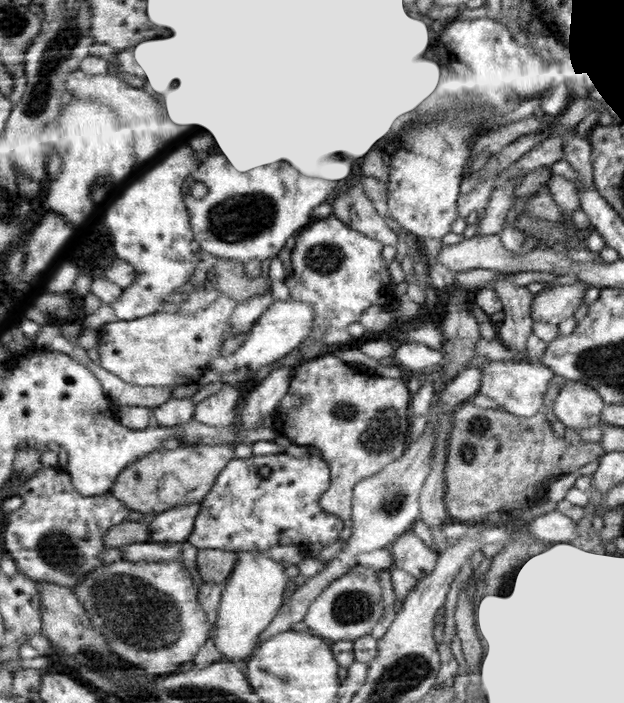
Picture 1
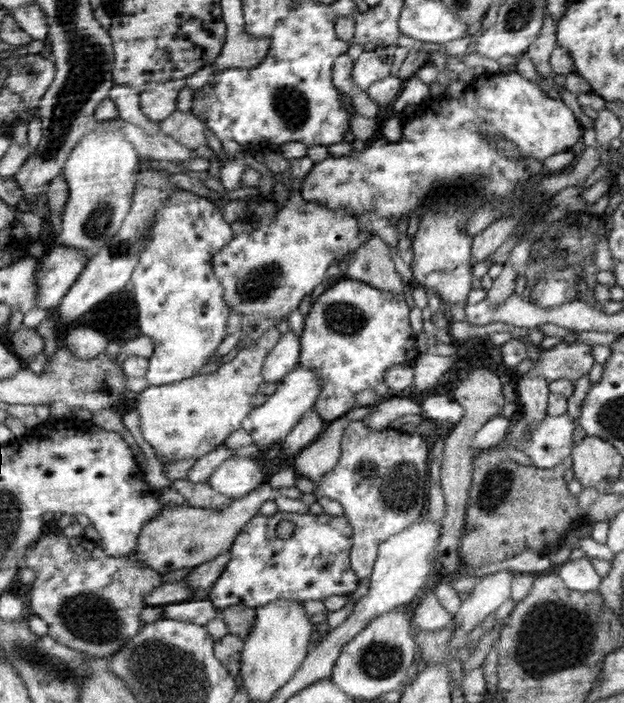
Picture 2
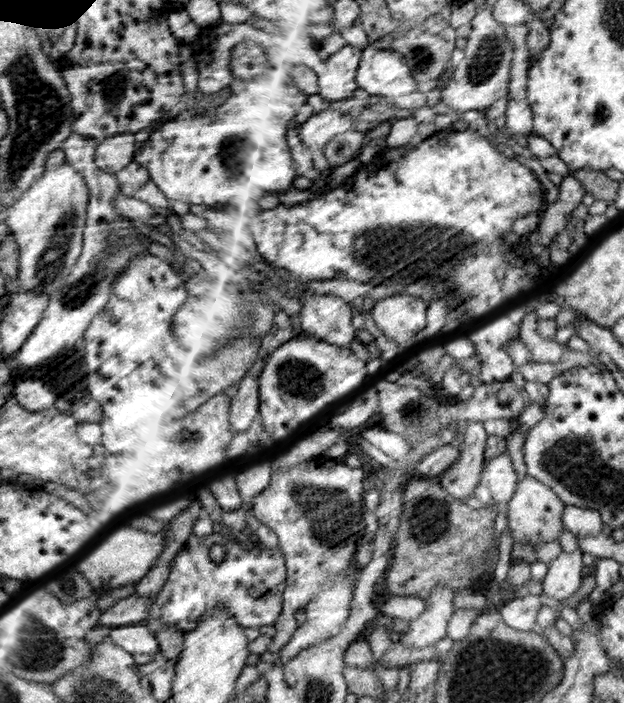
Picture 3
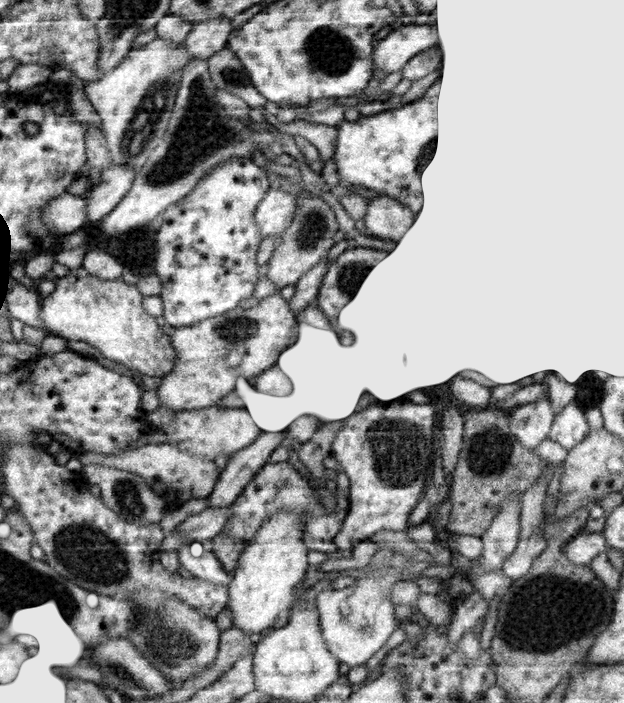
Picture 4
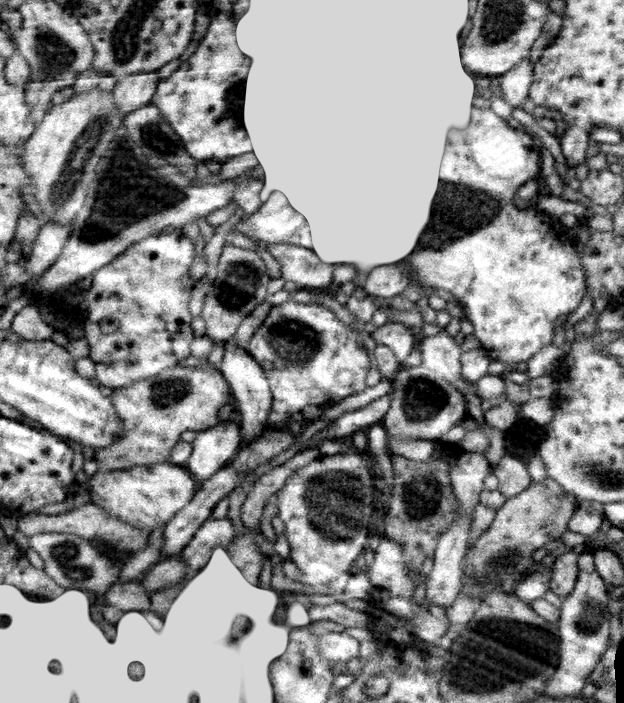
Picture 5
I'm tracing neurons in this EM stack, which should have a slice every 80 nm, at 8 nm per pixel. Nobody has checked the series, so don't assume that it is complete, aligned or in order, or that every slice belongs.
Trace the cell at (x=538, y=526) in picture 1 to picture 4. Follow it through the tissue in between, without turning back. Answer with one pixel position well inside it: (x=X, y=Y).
(x=586, y=547)

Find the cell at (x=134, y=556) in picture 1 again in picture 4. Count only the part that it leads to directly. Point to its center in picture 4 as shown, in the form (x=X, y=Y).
(x=205, y=565)

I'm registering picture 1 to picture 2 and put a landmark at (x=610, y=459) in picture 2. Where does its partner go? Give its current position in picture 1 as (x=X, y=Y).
(x=591, y=408)

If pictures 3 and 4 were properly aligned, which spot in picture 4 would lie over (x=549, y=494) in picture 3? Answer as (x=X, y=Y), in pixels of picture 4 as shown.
(x=614, y=440)

